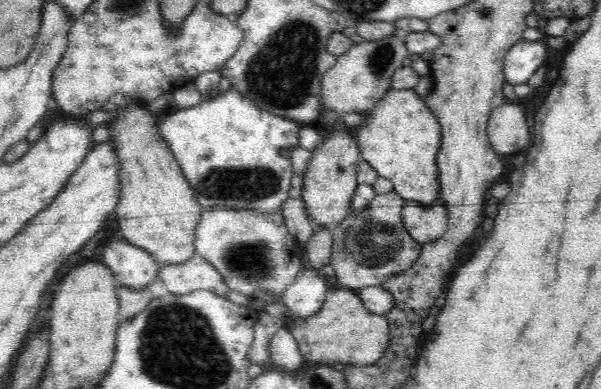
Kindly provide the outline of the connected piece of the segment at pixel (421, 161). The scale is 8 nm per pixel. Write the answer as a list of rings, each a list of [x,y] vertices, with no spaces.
[[[391,89],[377,102],[377,106],[365,115],[365,121],[357,132],[356,139],[361,160],[367,161],[379,176],[388,178],[394,184],[394,191],[407,202],[421,205],[438,203],[439,173],[437,173],[437,154],[441,146],[441,131],[436,116],[425,101],[413,89]]]

